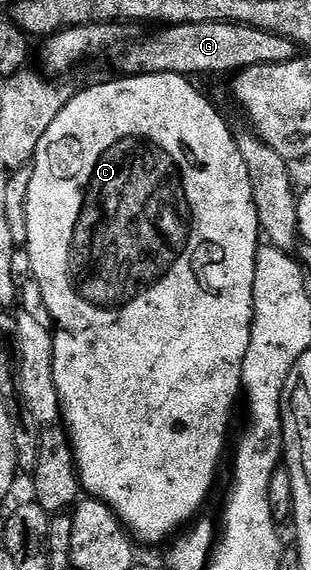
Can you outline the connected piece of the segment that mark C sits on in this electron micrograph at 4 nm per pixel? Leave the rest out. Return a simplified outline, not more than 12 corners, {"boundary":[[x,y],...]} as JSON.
{"boundary":[[177,73],[73,92],[31,162],[80,488],[201,516],[262,244]]}

